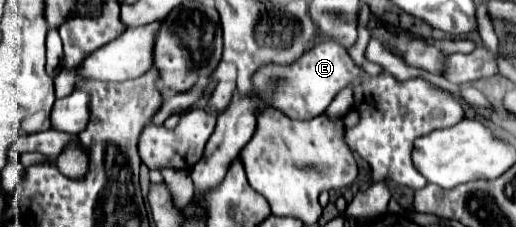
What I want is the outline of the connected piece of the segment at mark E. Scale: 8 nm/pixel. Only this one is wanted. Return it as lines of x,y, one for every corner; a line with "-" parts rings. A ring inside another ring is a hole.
326,39
320,41
318,45
314,45
312,49
308,49
302,57
298,57
294,63
290,65
276,65
276,63
268,63
264,67
260,67
254,75
252,75
252,83
256,87
264,87
266,91
270,89
270,79
274,77
286,77
286,81
290,81
290,85
282,85
284,89
278,89
278,97
274,97
274,107
280,109
286,117
290,119
312,119
323,114
326,107
334,101
334,97
346,87
350,85
354,91
354,109
358,111
360,119
358,125
354,125
352,129
346,129
344,139
346,145
352,151
358,151
358,155
372,167
372,175
376,179
392,179
400,185
406,187
414,187
414,189
422,189
428,181
418,173
418,169
412,163
412,147
414,141
434,129
444,129
444,127
452,127
456,123
460,123
462,119
466,119
466,109
464,109
464,101
436,85
432,85
428,79
424,77
412,77
406,81
398,81
392,73
388,73
386,69
382,69
378,75
370,75
366,73
360,65
354,63
354,59
350,57
348,49
342,47
338,41
334,39

